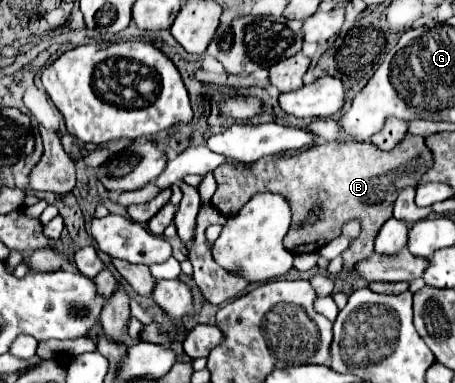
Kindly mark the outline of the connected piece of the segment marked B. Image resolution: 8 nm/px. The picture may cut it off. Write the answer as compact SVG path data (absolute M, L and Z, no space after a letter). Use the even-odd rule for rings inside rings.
M406 135L392 151L382 151L374 143L358 141L332 141L316 145L296 157L262 157L248 169L238 169L234 165L222 165L214 171L218 189L211 198L214 207L224 215L236 215L252 195L260 191L278 191L286 197L292 209L292 225L286 233L283 244L290 253L312 253L322 245L330 243L340 235L342 225L348 219L358 217L362 221L362 233L342 253L344 271L352 271L356 261L370 257L374 253L374 239L380 227L392 217L392 207L398 189L418 187L420 177L432 167L432 151L426 147L422 137ZM320 205L318 221L312 225L302 225L308 215Z

